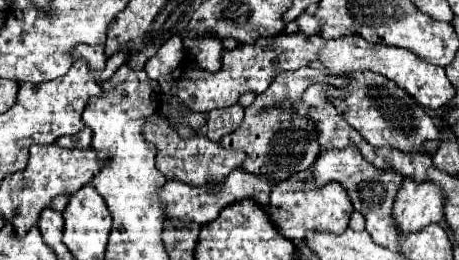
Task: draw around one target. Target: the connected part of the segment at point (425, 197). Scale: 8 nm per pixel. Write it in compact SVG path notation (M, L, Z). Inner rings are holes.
M405 179L393 203L393 219L395 227L403 237L431 223L441 223L443 221L441 189L431 181L417 185L415 181Z

